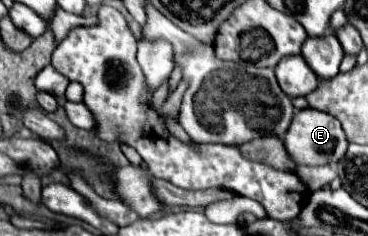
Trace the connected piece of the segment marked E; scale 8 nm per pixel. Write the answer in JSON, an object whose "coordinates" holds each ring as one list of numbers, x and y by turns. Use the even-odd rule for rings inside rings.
{"coordinates":[[305,108,305,110,297,110,293,116,293,122,285,134,285,148,287,154,291,156,291,160,297,166,337,166,337,162,343,158,343,154,347,152,347,138,345,132,339,124,337,118,333,118,327,112,319,112,315,108]]}

